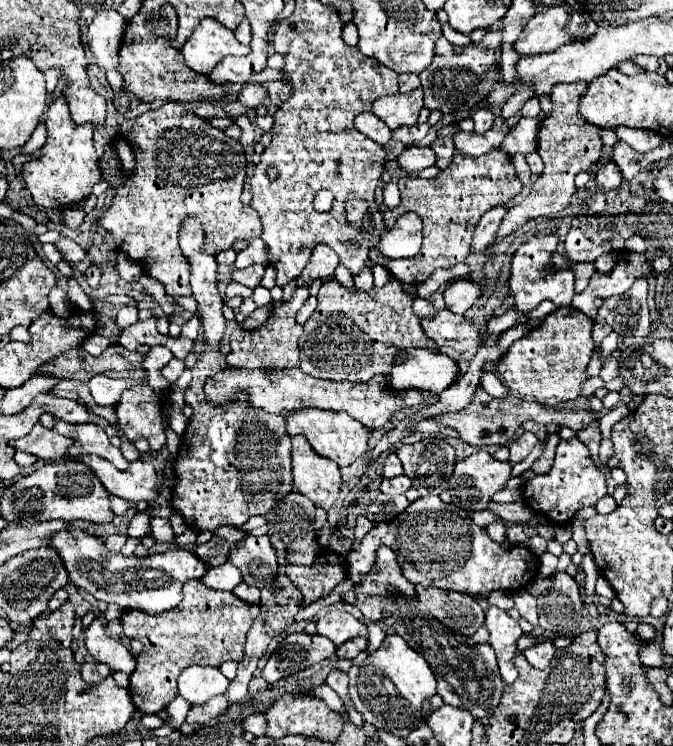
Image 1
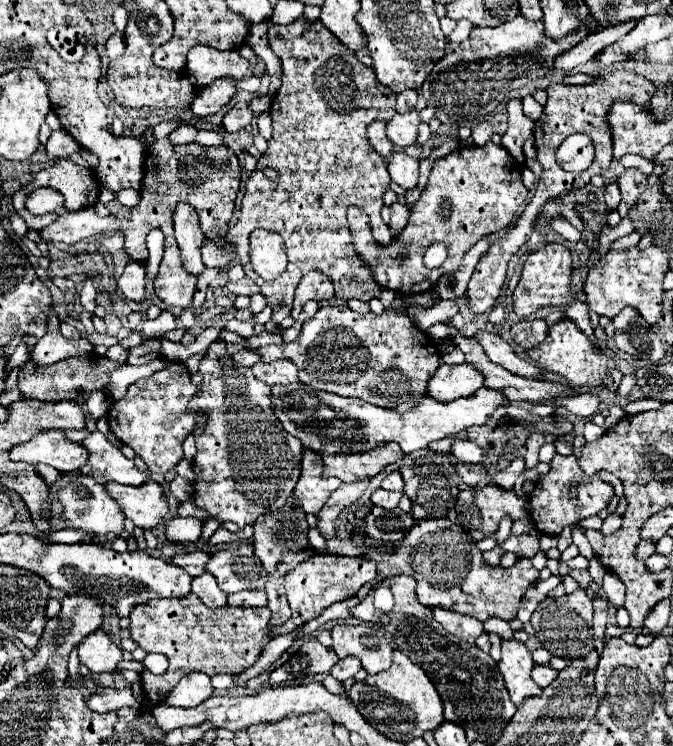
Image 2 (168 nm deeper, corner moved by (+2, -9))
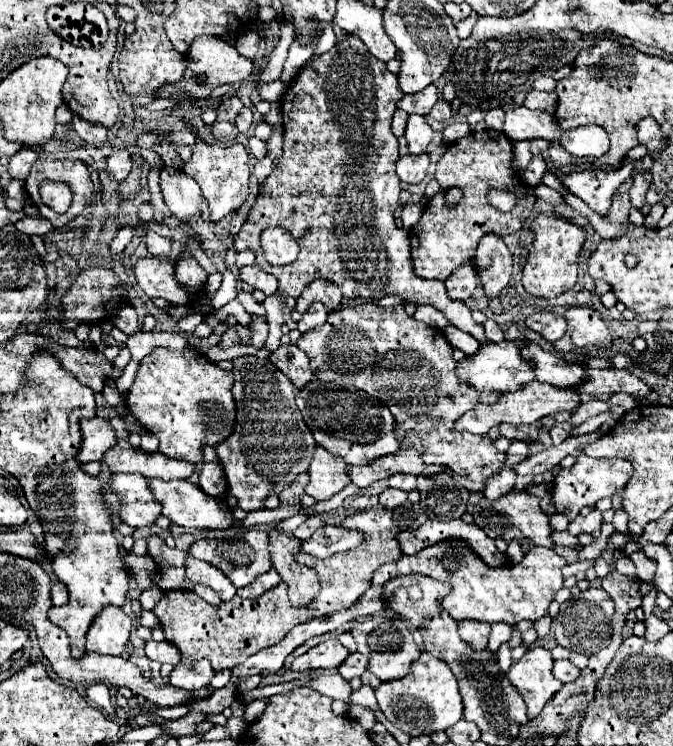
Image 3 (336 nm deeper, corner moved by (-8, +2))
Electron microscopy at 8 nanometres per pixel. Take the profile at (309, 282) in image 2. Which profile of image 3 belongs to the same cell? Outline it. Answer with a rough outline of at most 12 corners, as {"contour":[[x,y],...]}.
{"contour":[[317,279],[299,295],[295,311],[321,301],[329,311],[343,295],[333,283]]}

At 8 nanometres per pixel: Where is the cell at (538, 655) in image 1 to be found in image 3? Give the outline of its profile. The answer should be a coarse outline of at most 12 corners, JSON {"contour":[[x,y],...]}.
{"contour":[[555,661],[553,675],[561,683],[581,673],[571,661]]}

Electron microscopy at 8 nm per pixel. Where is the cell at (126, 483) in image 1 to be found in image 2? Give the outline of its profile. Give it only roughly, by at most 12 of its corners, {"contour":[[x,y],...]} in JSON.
{"contour":[[105,484],[105,490],[139,528],[167,516],[161,484]]}

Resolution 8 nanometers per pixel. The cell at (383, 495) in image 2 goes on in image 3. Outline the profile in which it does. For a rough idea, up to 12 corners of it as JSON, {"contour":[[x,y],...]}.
{"contour":[[387,489],[379,495],[379,505],[395,509],[407,499],[405,491]]}

